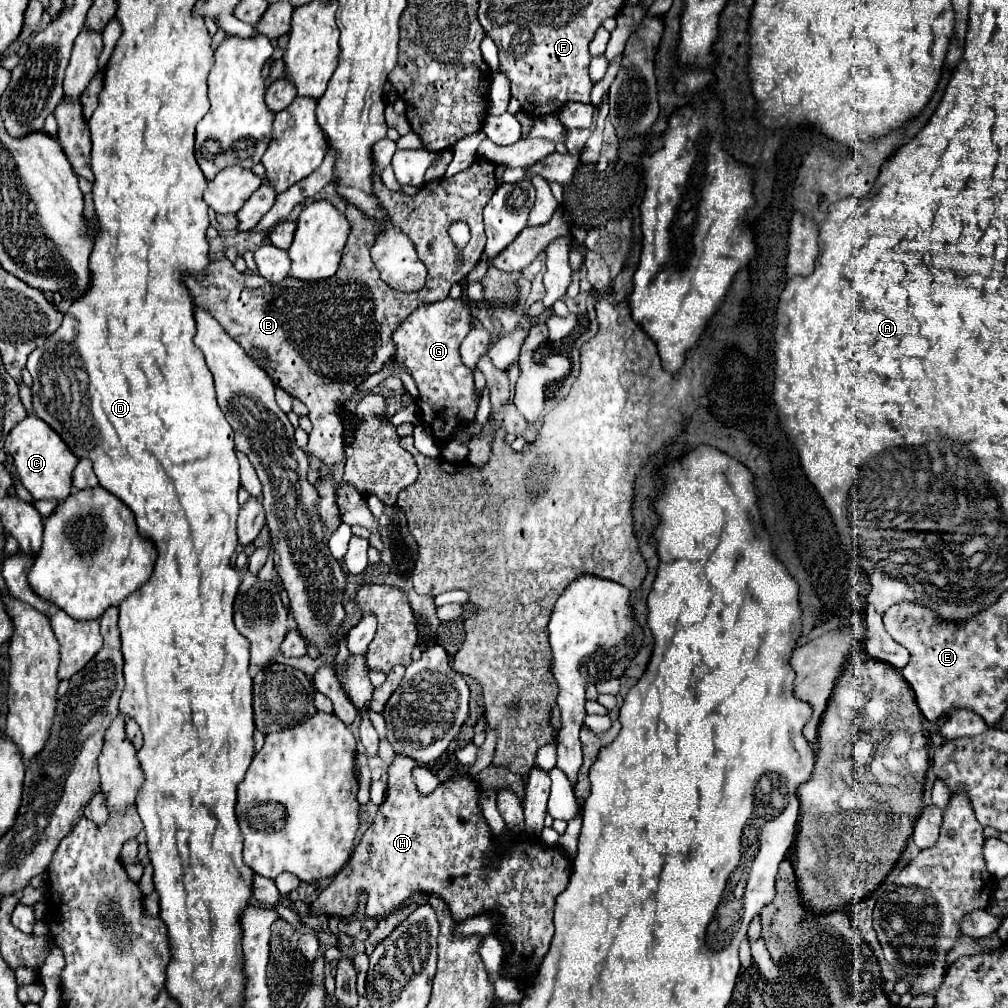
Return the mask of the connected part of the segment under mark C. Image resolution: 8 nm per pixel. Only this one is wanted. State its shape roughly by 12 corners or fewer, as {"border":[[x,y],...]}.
{"border":[[36,415],[6,437],[34,499],[66,499],[76,455]]}

